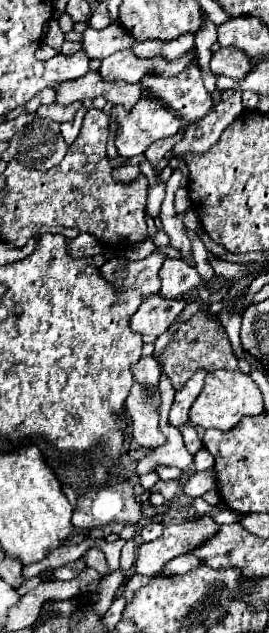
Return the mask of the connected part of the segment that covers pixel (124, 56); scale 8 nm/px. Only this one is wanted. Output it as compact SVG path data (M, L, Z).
M130 49L118 51L106 59L102 59L100 75L106 81L126 81L126 83L138 83L146 75L160 75L160 77L174 77L188 69L190 65L198 65L196 49L186 51L182 57L168 61L164 57L152 57L152 59L140 59Z

